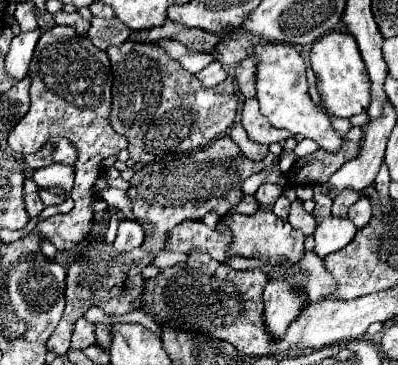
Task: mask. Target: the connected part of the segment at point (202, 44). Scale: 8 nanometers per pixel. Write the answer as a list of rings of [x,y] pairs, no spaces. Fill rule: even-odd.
[[[166,20],[162,26],[156,26],[152,30],[132,32],[134,42],[150,42],[150,40],[158,40],[158,38],[178,40],[184,46],[188,46],[192,52],[216,52],[216,46],[220,42],[216,34],[204,32],[200,28],[188,28],[188,26],[170,22],[170,20]]]

